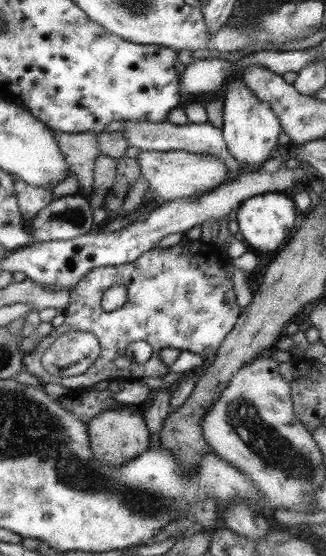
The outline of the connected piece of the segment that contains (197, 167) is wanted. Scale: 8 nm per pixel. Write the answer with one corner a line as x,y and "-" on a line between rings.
141,151
135,155
135,161
141,169
141,177
147,183
147,191
153,193
155,199
163,203
187,199
187,197
201,197
209,191
215,191
223,183
227,183
227,165
207,153
187,153
187,151

